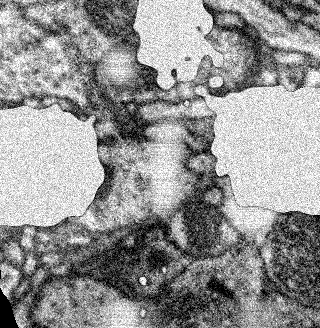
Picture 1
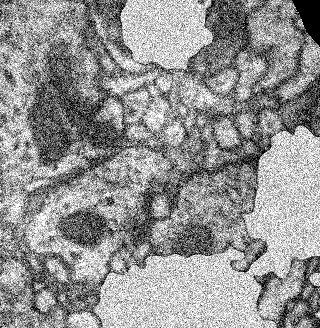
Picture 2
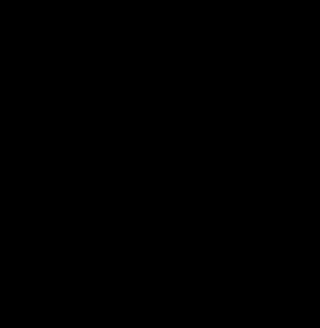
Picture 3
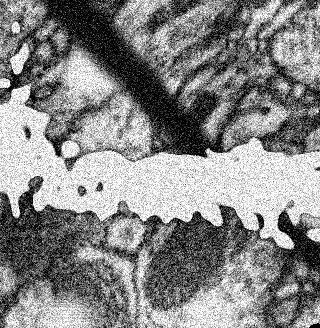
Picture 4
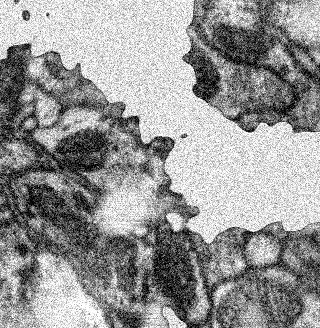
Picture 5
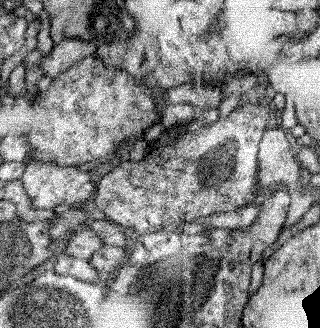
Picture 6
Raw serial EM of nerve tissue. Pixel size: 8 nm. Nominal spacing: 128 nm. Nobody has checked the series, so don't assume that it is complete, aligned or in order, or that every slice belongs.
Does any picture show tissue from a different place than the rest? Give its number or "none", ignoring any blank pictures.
none

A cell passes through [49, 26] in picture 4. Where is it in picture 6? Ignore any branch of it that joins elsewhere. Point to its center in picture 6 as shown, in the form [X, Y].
[68, 53]

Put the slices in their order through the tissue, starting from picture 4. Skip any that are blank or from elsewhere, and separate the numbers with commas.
4, 6, 2, 1, 5

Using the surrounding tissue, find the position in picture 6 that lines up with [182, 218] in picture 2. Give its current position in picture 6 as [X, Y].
[132, 123]

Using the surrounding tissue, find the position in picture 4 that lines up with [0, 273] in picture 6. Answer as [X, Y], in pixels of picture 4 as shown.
[40, 246]

